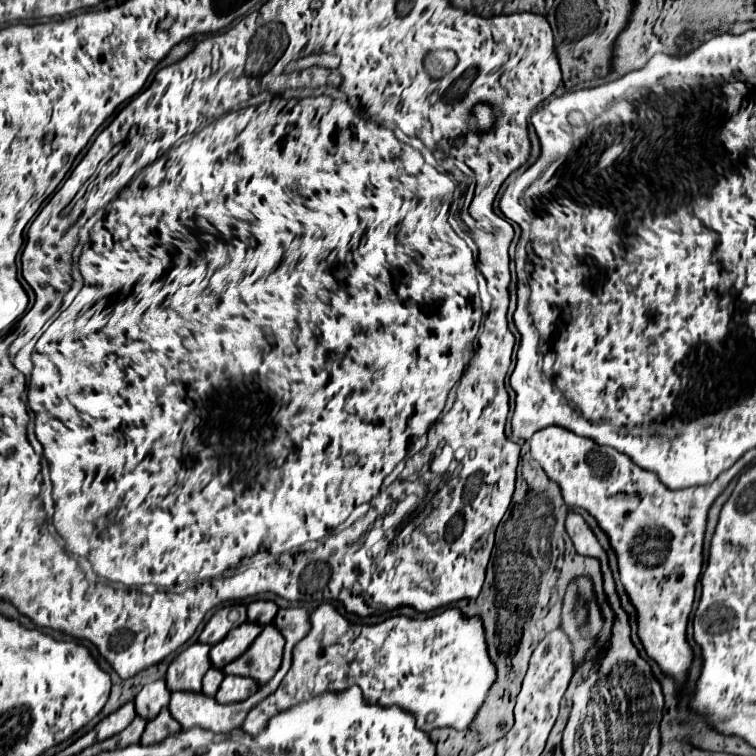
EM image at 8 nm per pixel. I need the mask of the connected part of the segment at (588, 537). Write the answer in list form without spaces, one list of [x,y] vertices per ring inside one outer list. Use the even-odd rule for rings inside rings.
[[[570,511],[568,519],[566,519],[566,531],[572,537],[572,543],[574,543],[574,547],[576,547],[576,551],[580,555],[598,557],[600,563],[602,563],[602,569],[608,569],[608,573],[612,573],[612,569],[608,565],[608,553],[606,553],[606,549],[598,543],[598,537],[590,529],[590,525],[582,519],[582,515]]]

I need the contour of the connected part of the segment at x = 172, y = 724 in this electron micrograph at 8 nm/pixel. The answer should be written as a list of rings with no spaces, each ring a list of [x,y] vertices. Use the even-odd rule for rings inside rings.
[[[166,709],[166,711],[162,711],[156,719],[148,721],[146,731],[144,731],[140,743],[142,743],[142,745],[156,745],[156,743],[164,741],[166,737],[176,735],[176,733],[180,733],[180,731],[182,731],[180,723],[176,723],[176,719],[172,719],[170,711]]]

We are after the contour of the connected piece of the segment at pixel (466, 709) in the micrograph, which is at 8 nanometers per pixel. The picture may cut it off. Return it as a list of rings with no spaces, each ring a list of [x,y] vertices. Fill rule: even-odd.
[[[322,603],[310,613],[310,631],[294,647],[292,667],[276,689],[276,699],[268,697],[258,703],[248,713],[242,729],[258,735],[278,711],[286,711],[326,691],[346,691],[352,685],[362,689],[370,705],[408,707],[406,711],[416,715],[418,727],[426,733],[436,727],[470,729],[496,677],[496,665],[488,655],[486,631],[478,615],[468,617],[462,609],[450,607],[426,619],[394,615],[382,623],[356,625],[332,605]]]

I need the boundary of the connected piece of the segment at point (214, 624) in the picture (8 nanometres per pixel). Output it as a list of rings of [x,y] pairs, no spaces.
[[[244,604],[228,605],[218,609],[212,619],[206,623],[204,631],[200,633],[198,641],[206,645],[220,643],[232,629],[240,627],[246,621],[246,607]]]

